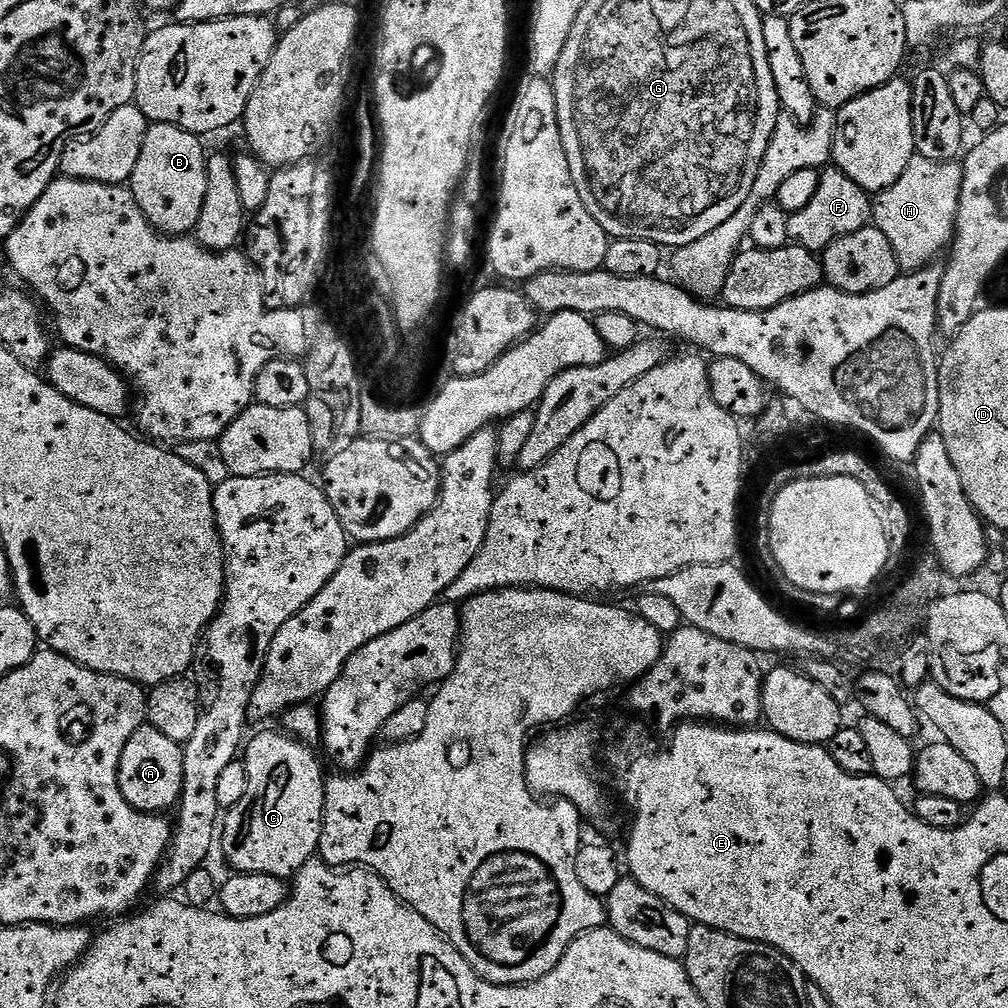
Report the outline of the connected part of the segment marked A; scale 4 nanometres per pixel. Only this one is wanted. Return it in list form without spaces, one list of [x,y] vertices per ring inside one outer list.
[[[144,723],[135,730],[122,752],[117,778],[118,786],[130,806],[149,814],[167,813],[167,808],[171,804],[173,807],[184,791],[184,749],[166,738],[162,730]]]

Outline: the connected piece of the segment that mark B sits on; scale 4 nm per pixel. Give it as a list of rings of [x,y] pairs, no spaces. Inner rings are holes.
[[[152,124],[148,129],[138,166],[130,181],[132,197],[156,231],[184,236],[195,229],[202,202],[206,202],[208,162],[201,137],[173,124]]]

